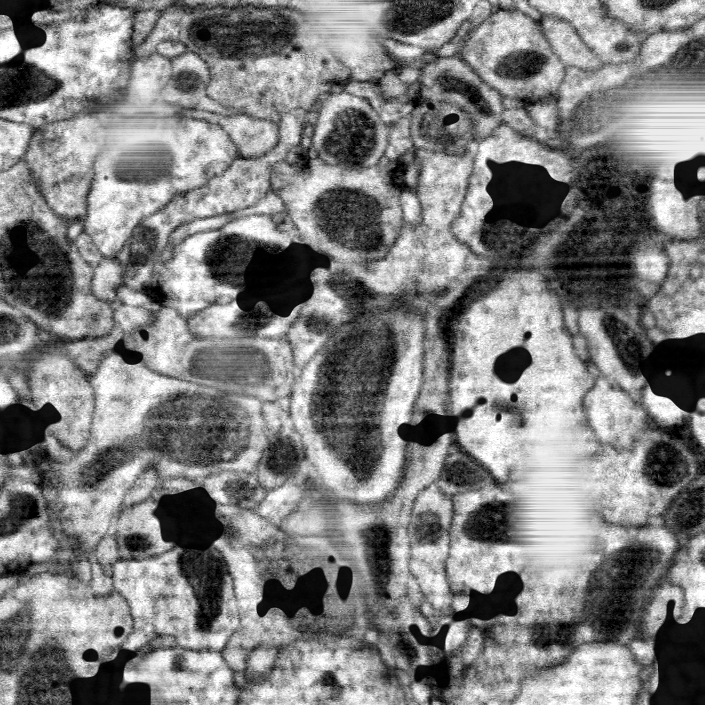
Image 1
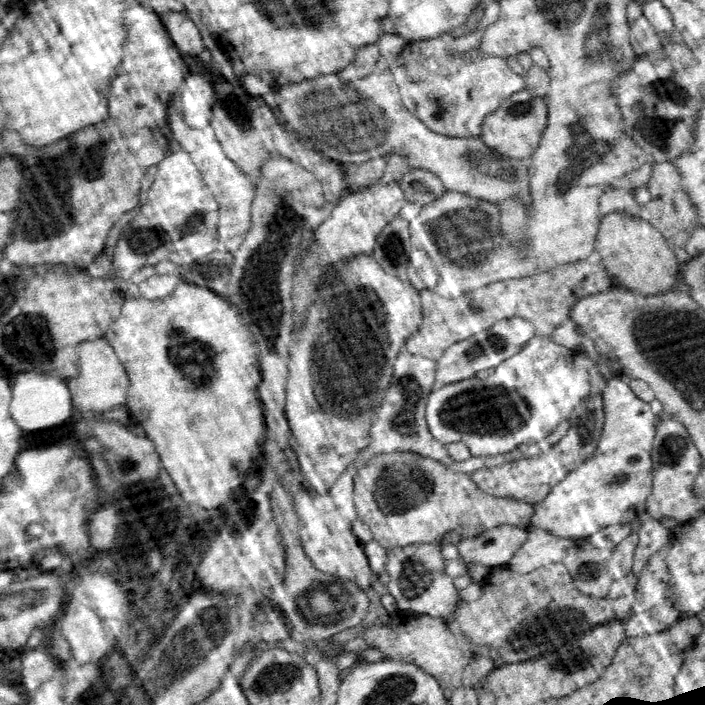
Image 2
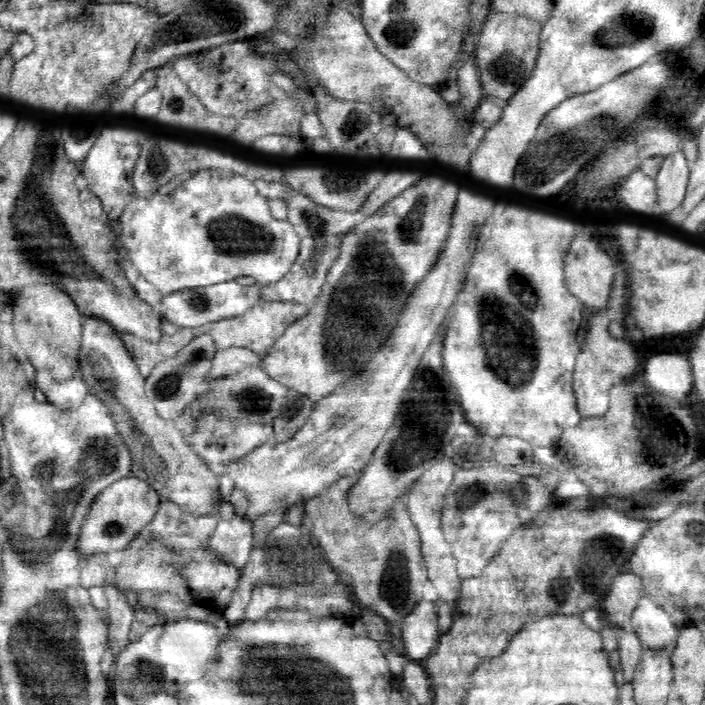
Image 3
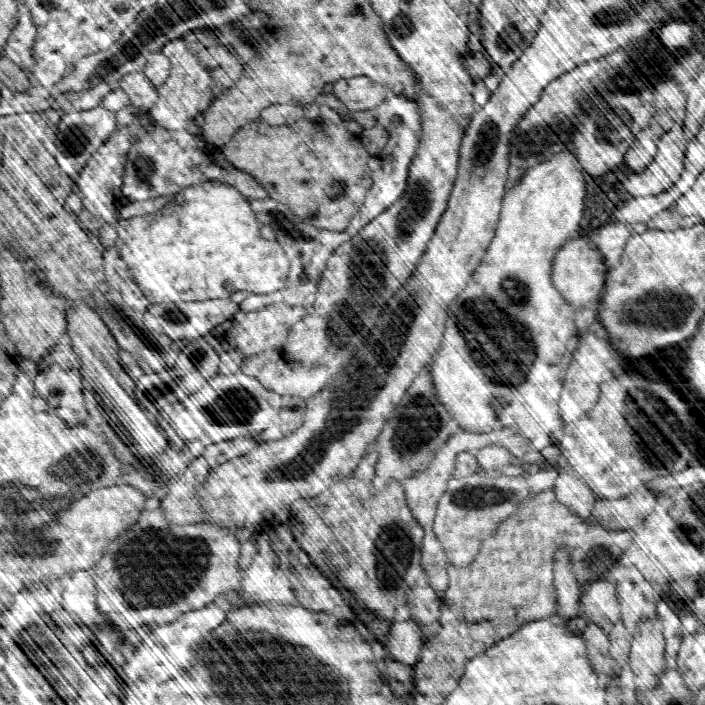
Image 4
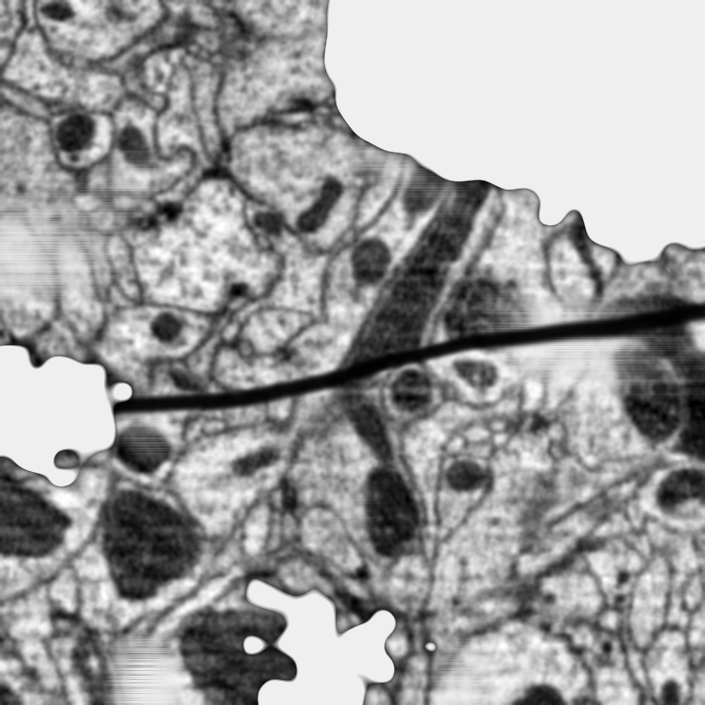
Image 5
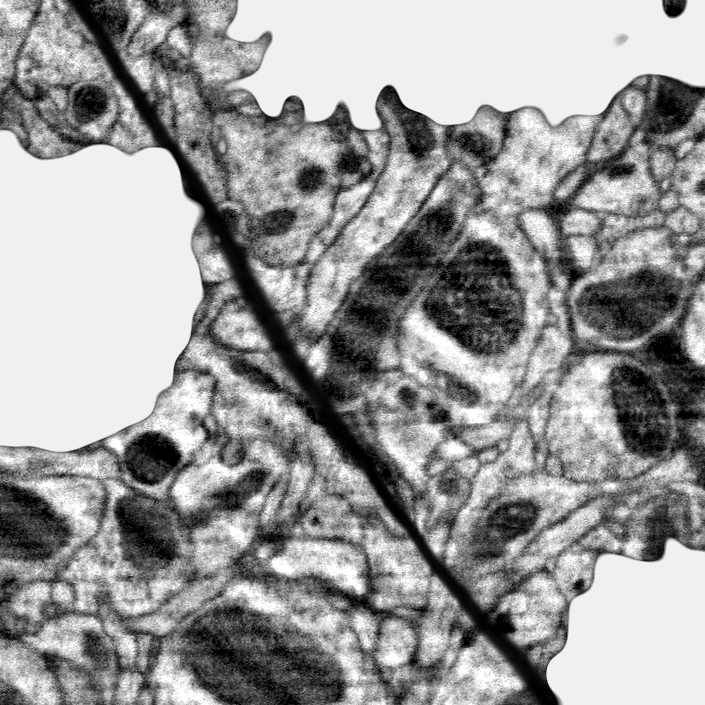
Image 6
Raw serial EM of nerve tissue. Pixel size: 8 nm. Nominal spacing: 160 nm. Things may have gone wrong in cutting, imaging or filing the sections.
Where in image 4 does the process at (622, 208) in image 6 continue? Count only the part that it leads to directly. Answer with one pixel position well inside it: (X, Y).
(661, 175)

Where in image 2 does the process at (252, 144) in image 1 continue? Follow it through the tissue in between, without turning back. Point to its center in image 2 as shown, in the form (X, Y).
(496, 546)

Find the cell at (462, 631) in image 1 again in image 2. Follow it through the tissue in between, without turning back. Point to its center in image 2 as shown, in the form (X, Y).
(197, 97)

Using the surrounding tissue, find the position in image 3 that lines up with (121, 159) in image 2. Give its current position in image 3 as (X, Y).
(524, 592)

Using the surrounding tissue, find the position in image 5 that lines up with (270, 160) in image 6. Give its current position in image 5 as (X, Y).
(287, 161)

